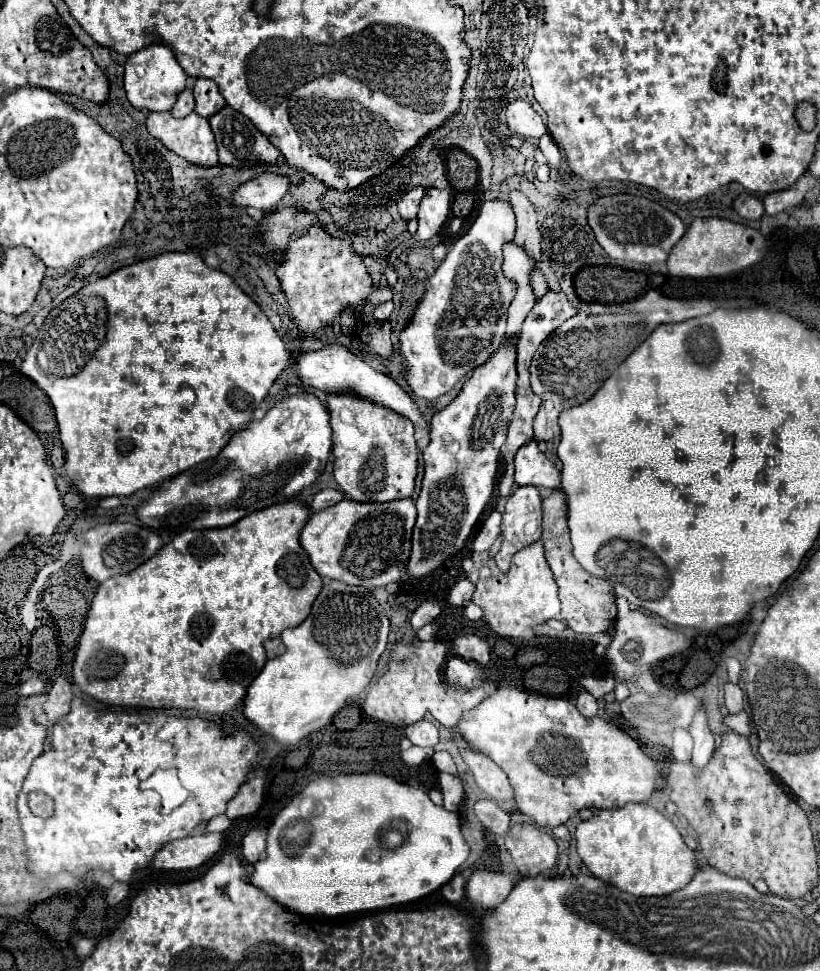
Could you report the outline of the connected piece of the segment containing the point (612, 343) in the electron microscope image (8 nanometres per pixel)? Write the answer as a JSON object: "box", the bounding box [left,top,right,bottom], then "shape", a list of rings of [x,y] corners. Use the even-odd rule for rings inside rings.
{"box":[531,290,701,440],"shape":[[[657,290],[645,292],[641,298],[621,304],[583,304],[581,310],[563,322],[549,338],[541,342],[531,360],[531,388],[541,396],[543,404],[535,416],[535,440],[559,438],[557,416],[561,410],[579,406],[589,400],[599,386],[613,374],[613,370],[641,344],[657,324],[681,322],[701,316],[701,300],[661,298]]]}

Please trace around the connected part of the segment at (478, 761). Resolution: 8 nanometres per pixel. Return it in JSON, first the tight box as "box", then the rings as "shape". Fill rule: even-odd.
{"box":[455,734,513,800],"shape":[[[455,734],[455,742],[459,746],[459,752],[461,752],[465,764],[473,772],[479,788],[483,792],[487,792],[487,796],[493,800],[513,800],[511,798],[513,788],[511,788],[505,772],[501,772],[501,768],[497,768],[497,764],[493,764],[487,756],[469,750],[459,734]]]}

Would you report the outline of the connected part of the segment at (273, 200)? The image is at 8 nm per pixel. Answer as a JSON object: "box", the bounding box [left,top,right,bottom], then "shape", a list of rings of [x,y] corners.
{"box":[233,172,291,210],"shape":[[[263,172],[249,182],[241,184],[233,194],[233,204],[241,208],[257,208],[257,210],[273,210],[277,202],[287,194],[291,186],[289,176],[277,172]]]}

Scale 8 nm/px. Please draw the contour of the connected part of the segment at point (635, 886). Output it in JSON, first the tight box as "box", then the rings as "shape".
{"box":[575,804,697,896],"shape":[[[627,804],[619,810],[599,810],[591,820],[585,820],[577,826],[575,838],[579,858],[593,876],[603,878],[619,890],[635,896],[667,896],[685,888],[697,874],[695,852],[683,842],[683,836],[679,834],[675,824],[661,812],[645,804]]]}

